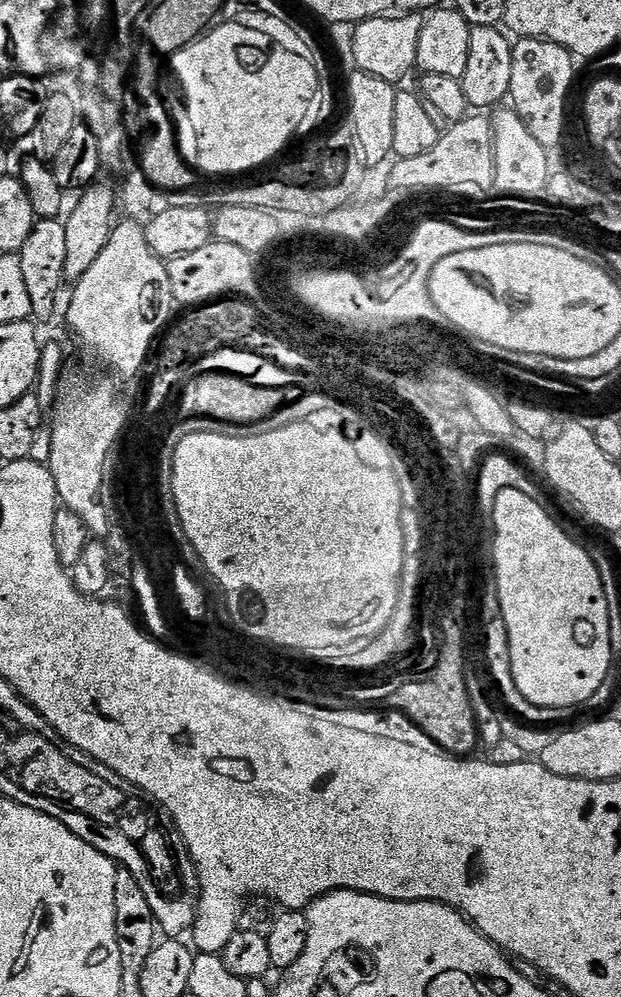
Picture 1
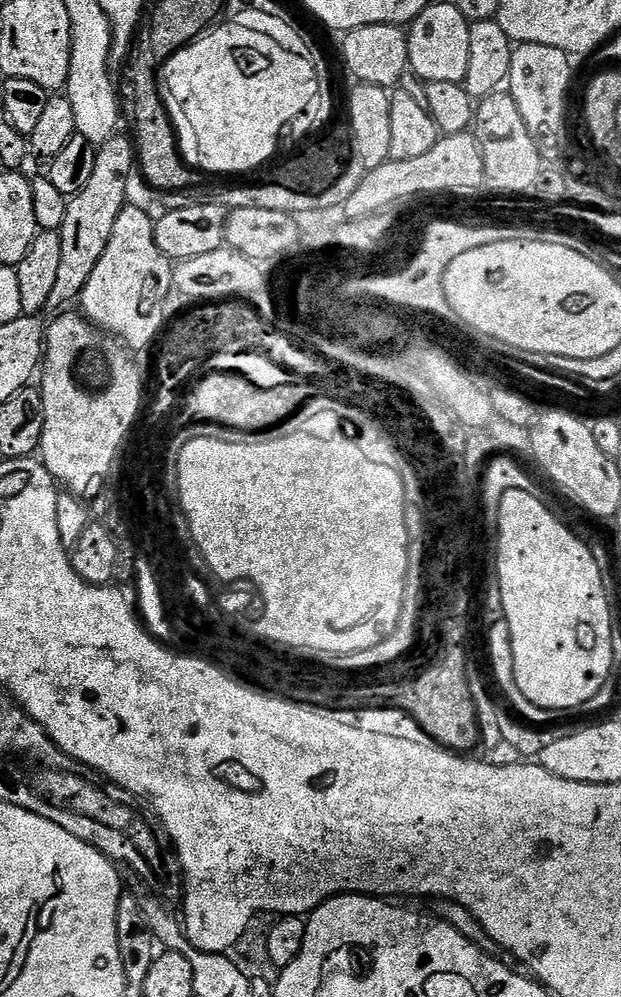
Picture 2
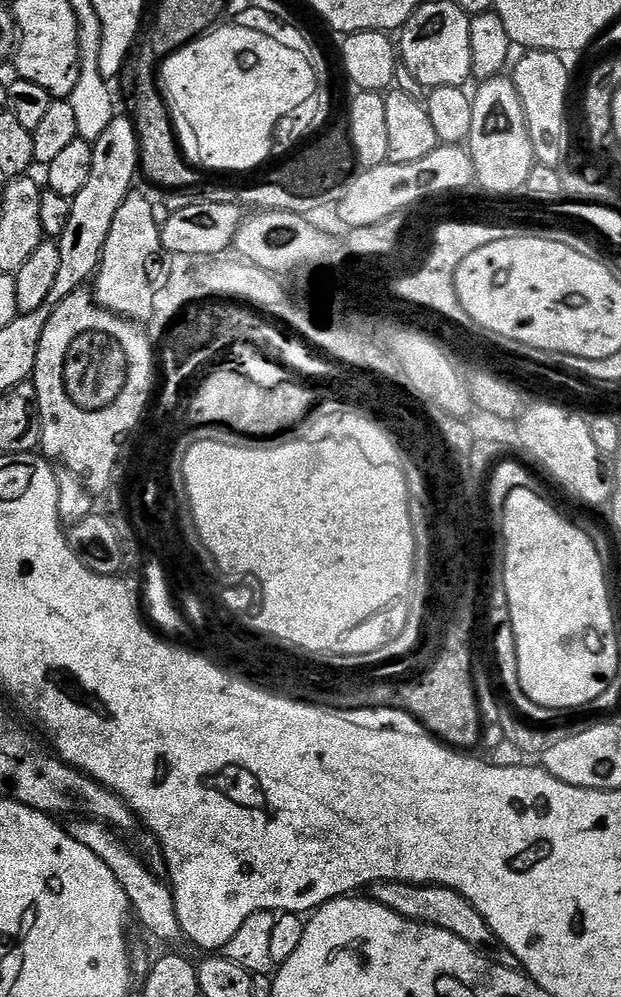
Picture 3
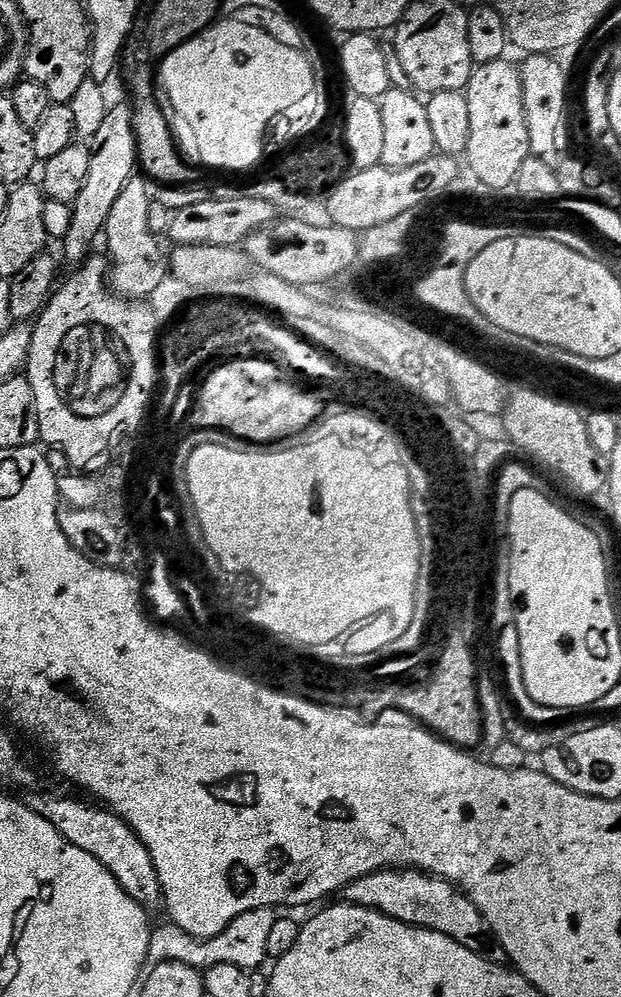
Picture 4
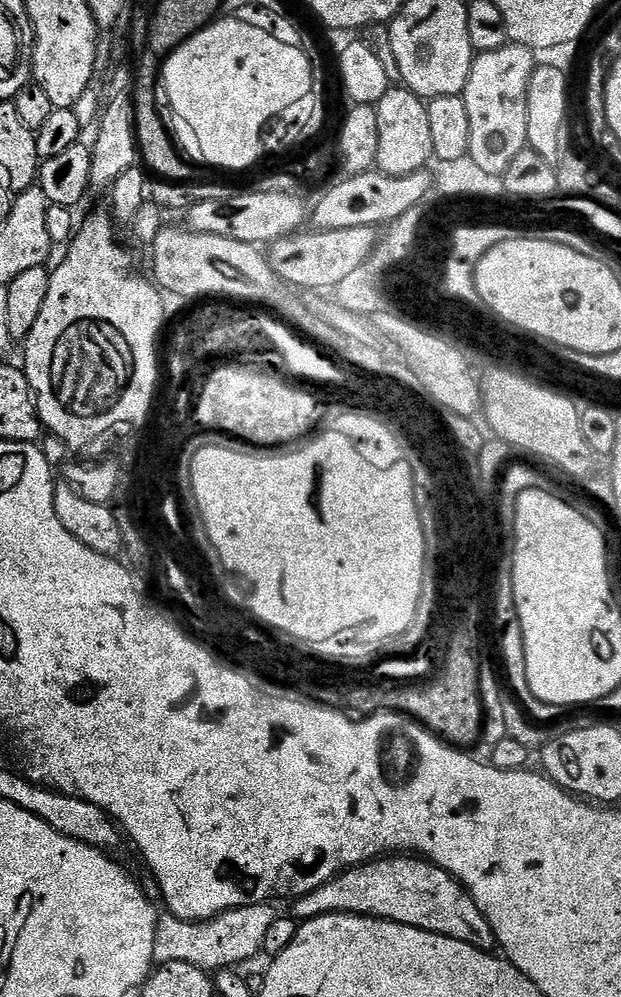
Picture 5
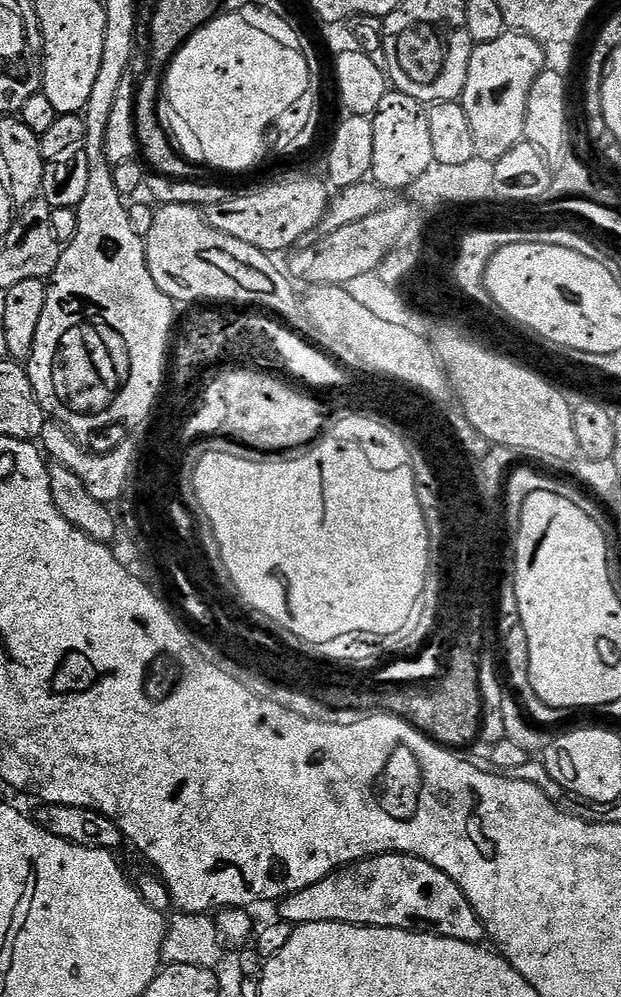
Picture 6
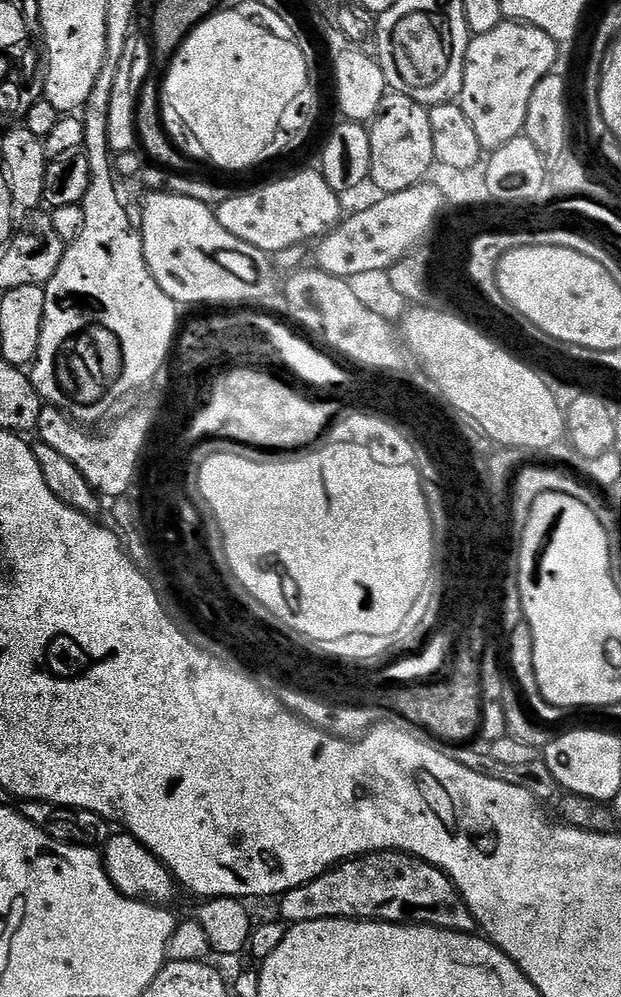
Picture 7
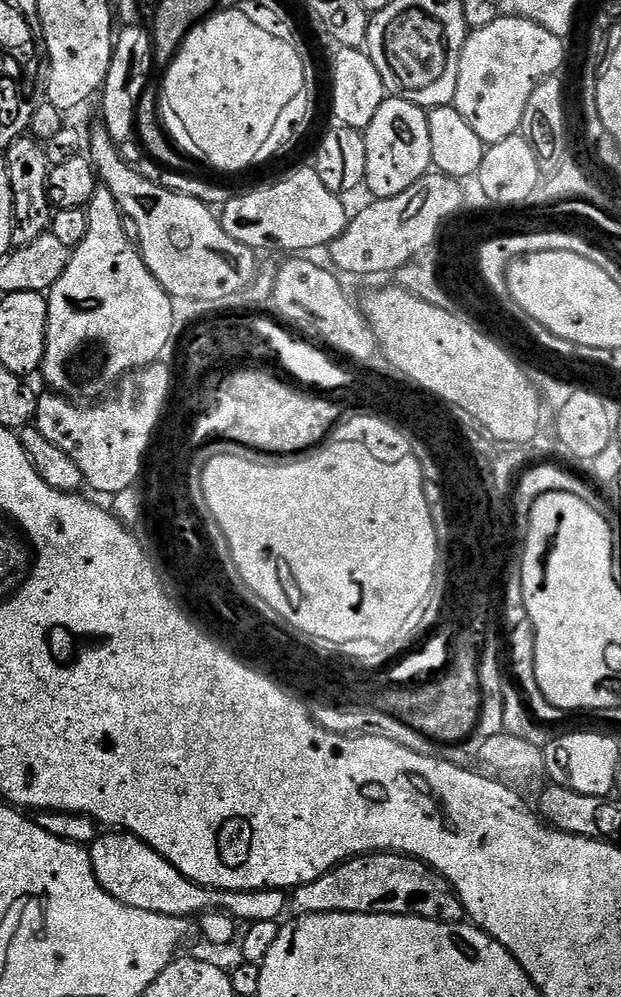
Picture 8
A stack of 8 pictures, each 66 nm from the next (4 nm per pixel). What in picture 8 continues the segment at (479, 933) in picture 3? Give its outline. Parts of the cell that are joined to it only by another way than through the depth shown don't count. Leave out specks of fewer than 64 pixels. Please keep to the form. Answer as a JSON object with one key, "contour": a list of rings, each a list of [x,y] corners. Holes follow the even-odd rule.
{"contour":[[[369,852],[353,856],[331,868],[322,878],[291,889],[290,908],[296,916],[310,914],[394,914],[430,918],[447,924],[458,924],[466,913],[452,884],[442,873],[414,856]]]}

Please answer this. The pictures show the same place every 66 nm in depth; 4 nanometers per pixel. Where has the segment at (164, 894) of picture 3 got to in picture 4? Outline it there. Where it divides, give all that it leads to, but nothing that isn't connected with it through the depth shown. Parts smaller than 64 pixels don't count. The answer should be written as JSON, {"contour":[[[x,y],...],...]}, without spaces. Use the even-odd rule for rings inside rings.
{"contour":[[[32,792],[26,796],[30,810],[45,818],[68,842],[80,850],[85,850],[115,876],[115,880],[126,890],[126,894],[143,905],[146,910],[153,910],[161,905],[161,883],[154,869],[153,858],[146,850],[145,844],[120,816],[111,809],[102,806],[88,806],[80,800],[50,794],[48,792]]]}

